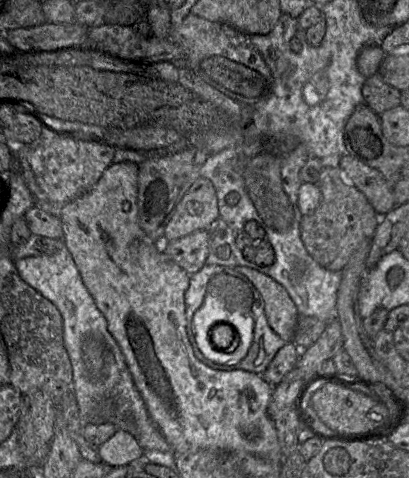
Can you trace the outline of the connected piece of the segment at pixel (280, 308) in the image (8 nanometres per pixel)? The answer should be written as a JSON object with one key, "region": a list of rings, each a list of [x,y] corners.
{"region":[[[237,266],[234,269],[245,275],[259,291],[270,327],[285,342],[290,342],[297,324],[298,310],[287,290],[270,276],[256,269]]]}

